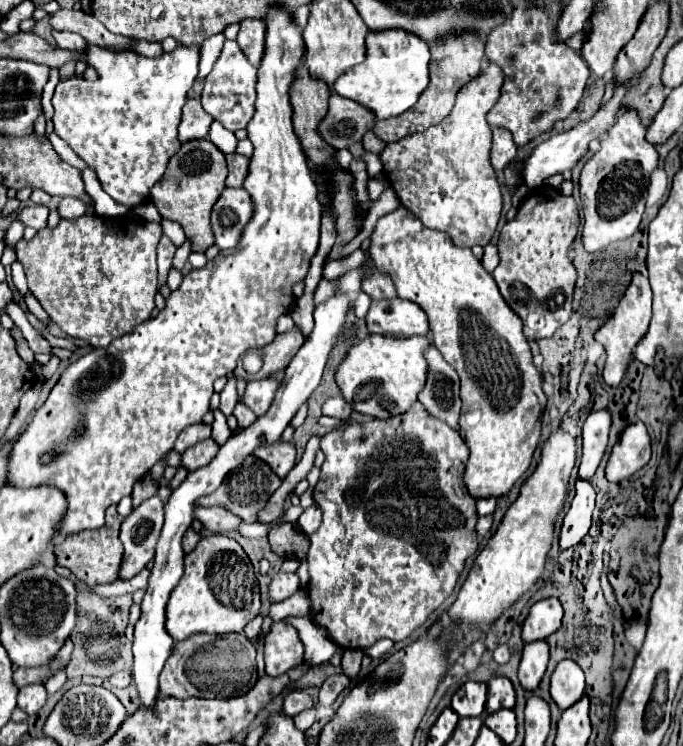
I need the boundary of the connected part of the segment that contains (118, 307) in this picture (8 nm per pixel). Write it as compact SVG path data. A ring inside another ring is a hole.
M81 216L77 220L61 220L53 230L43 228L33 240L21 240L15 246L17 260L23 264L29 290L35 294L43 310L57 322L63 332L83 338L95 348L109 346L115 338L129 334L133 326L151 316L153 296L157 292L157 244L161 238L159 222L141 222L135 218L103 218Z

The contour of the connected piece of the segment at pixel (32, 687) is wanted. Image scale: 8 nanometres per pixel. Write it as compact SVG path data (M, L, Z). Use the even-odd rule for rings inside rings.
M29 684L29 686L23 686L19 690L17 706L31 716L31 714L39 712L39 708L45 704L45 700L47 700L45 686L43 684Z

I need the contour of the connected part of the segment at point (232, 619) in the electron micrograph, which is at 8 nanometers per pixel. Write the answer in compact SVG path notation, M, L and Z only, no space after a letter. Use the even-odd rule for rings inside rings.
M213 534L201 538L195 550L185 554L185 572L171 592L165 628L175 640L185 640L197 632L243 632L247 622L259 614L259 606L259 584L245 550L233 538Z

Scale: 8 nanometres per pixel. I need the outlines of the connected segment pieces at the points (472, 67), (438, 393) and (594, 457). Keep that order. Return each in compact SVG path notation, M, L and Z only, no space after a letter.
M463 32L461 36L453 36L453 38L443 38L437 40L435 44L431 44L431 64L429 64L429 88L421 94L419 102L409 108L409 112L403 112L397 118L387 118L387 120L379 120L373 126L373 132L383 140L383 142L397 142L409 134L427 130L429 126L435 126L437 122L441 122L453 108L455 104L455 94L457 90L467 84L473 76L479 74L481 70L481 62L483 62L483 48L485 42L483 38L479 38L473 32Z
M429 348L425 352L425 358L429 362L429 378L423 392L419 394L419 402L433 418L449 424L453 430L459 430L459 376L443 360L437 348Z
M597 410L587 416L583 426L583 458L579 466L579 478L589 480L595 474L607 448L609 428L611 428L609 410Z

